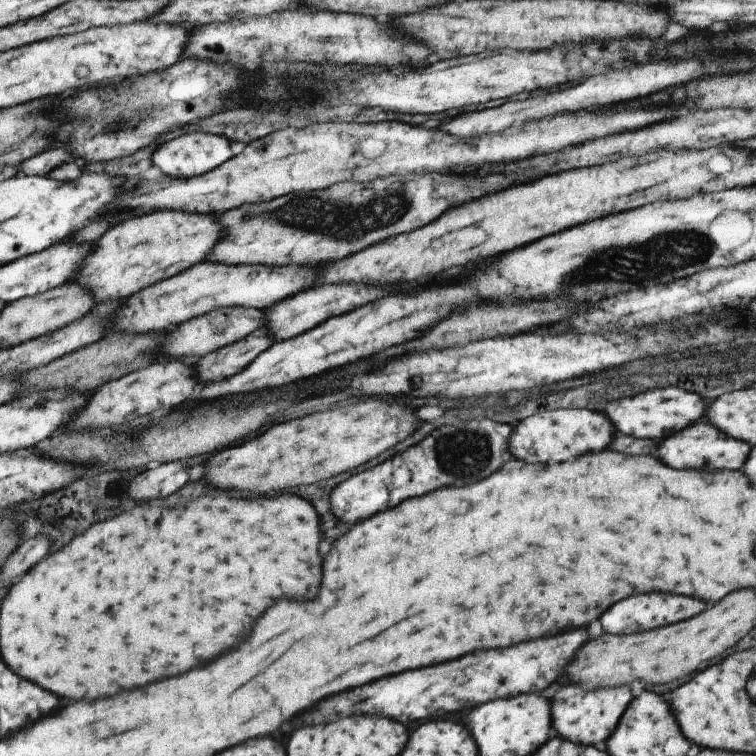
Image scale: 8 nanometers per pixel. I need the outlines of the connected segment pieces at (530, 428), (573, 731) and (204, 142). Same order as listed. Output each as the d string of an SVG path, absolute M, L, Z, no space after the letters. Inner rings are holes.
M554 410L525 418L514 426L512 438L510 438L510 452L526 460L530 456L530 462L564 462L566 458L576 458L578 454L590 454L600 452L608 448L608 444L614 438L614 424L608 420L604 412L594 410Z
M568 684L560 690L564 700L552 700L552 718L558 736L579 745L602 747L618 726L622 715L632 702L630 686L601 688L600 690L582 690L578 685Z
M198 132L198 134L194 134L194 144L192 144L192 134L184 134L180 138L174 138L162 146L158 146L158 150L152 154L152 165L160 168L166 176L186 179L202 176L202 174L218 168L224 162L228 162L233 156L230 142L224 136L212 136L212 134Z

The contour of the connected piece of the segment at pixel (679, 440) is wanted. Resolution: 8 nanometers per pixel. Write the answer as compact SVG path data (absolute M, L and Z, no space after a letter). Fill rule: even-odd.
M700 420L690 424L686 430L666 438L660 448L658 448L658 456L662 458L662 462L666 462L668 466L674 468L696 468L696 470L740 470L740 466L744 466L744 462L748 460L751 446L742 442L742 440L734 440L726 434L722 434L716 426L712 426L706 420Z

